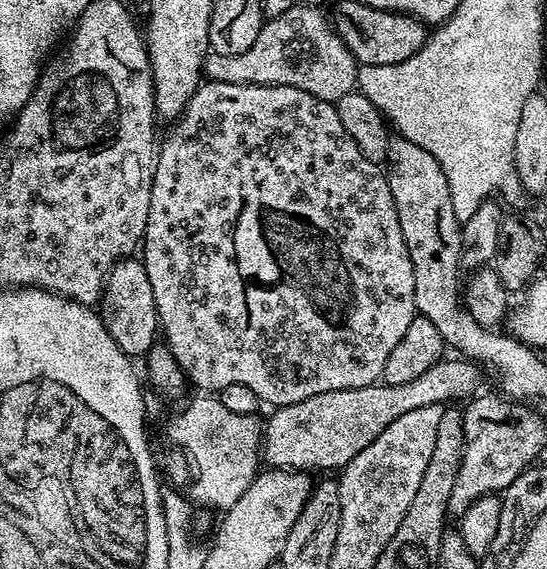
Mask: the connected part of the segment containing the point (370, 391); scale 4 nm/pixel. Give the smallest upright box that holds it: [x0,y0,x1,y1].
[262,358,481,470]

